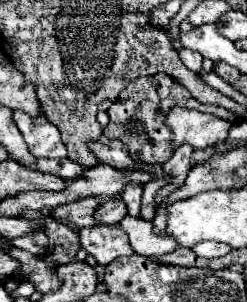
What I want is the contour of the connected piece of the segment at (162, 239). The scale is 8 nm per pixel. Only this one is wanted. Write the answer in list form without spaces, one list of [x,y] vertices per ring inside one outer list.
[[[126,214],[118,226],[128,234],[130,246],[134,248],[134,252],[138,252],[146,258],[158,258],[158,256],[164,256],[178,248],[176,240],[172,240],[170,236],[154,234],[152,224],[142,218],[134,218],[134,216]]]

